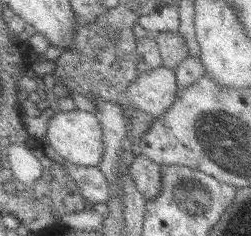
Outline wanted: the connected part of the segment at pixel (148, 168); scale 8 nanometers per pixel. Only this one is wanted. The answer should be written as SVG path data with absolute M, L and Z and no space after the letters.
M137 154L128 168L129 175L136 185L135 189L148 201L161 192L161 167L162 165L155 164L152 160Z

